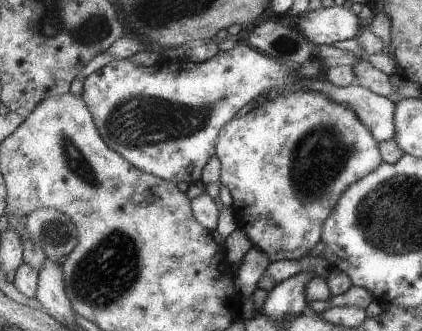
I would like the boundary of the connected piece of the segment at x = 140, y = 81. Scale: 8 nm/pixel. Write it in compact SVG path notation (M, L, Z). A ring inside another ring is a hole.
M237 45L229 51L219 51L213 58L194 63L188 59L180 62L161 60L152 66L135 64L133 60L112 60L109 64L91 73L84 82L83 98L92 111L97 128L105 142L119 152L137 168L147 174L170 180L173 184L180 182L199 182L203 168L207 162L216 156L218 139L222 128L225 128L232 118L239 114L239 110L257 96L267 94L275 88L279 88L279 95L297 92L297 90L317 90L327 94L333 102L343 104L361 118L361 122L372 130L373 136L381 142L395 139L395 112L397 103L369 88L357 84L348 87L340 87L331 83L327 78L297 78L293 66L277 60L277 58L251 48L251 46Z

